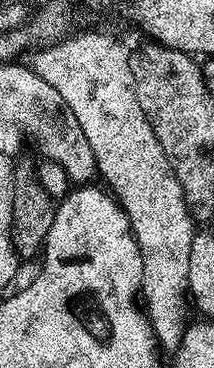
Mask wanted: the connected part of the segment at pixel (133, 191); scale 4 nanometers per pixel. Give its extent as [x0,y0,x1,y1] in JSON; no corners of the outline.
[29,34,196,352]

